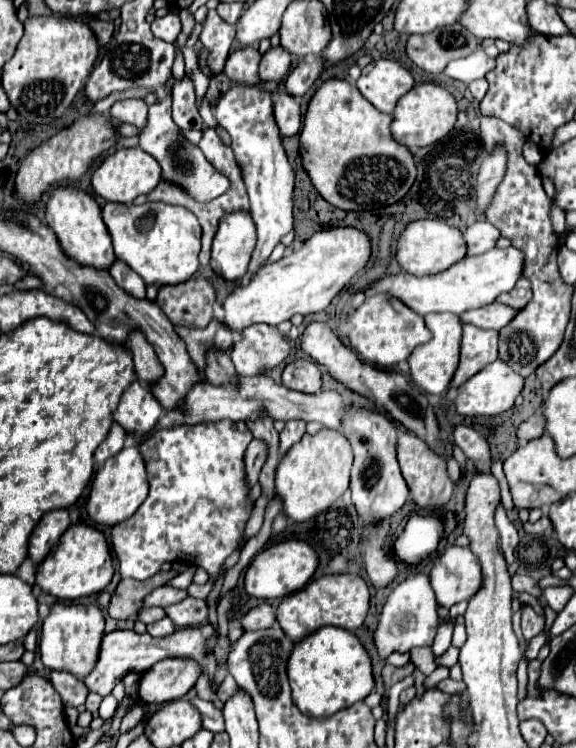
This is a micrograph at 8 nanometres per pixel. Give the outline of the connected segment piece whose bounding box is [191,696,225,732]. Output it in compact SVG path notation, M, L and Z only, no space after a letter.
M193 698L191 700L191 704L201 712L201 726L203 728L209 728L211 732L223 732L225 728L223 728L223 714L221 714L221 710L217 710L215 706L213 706L213 702L207 702L207 700L201 700L201 698Z

